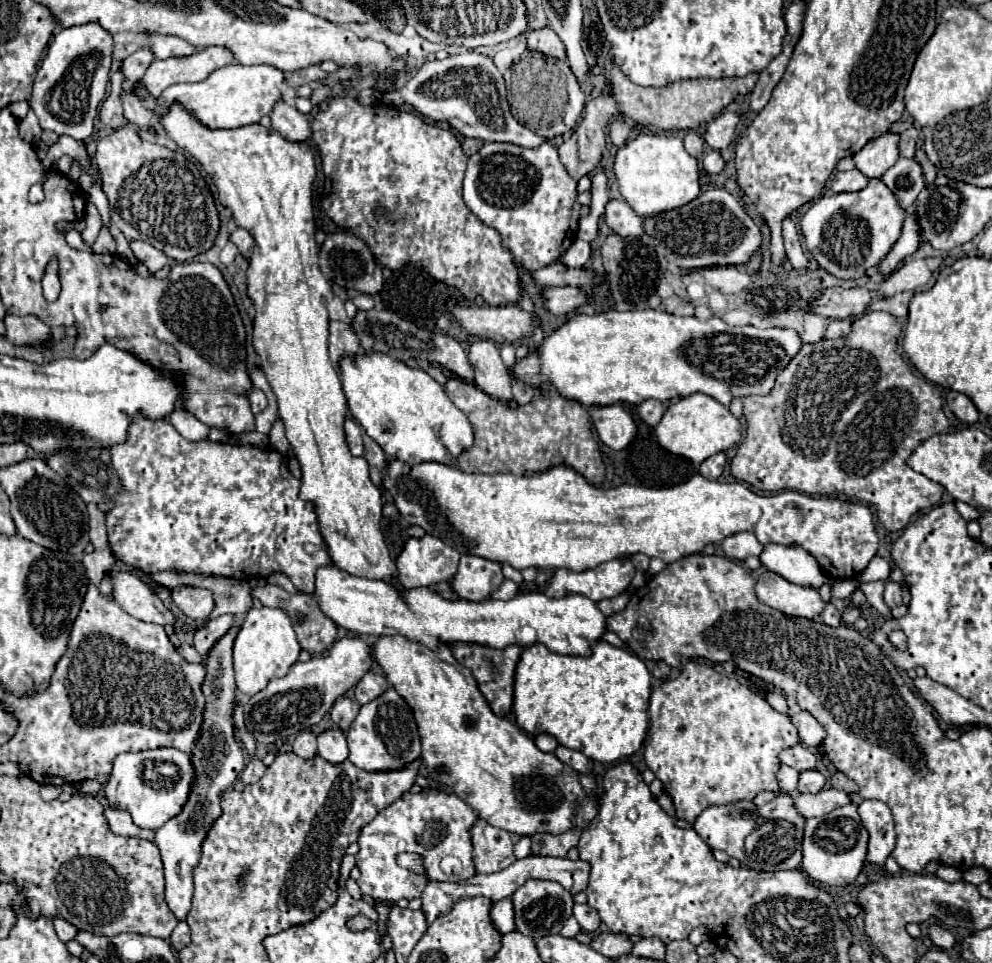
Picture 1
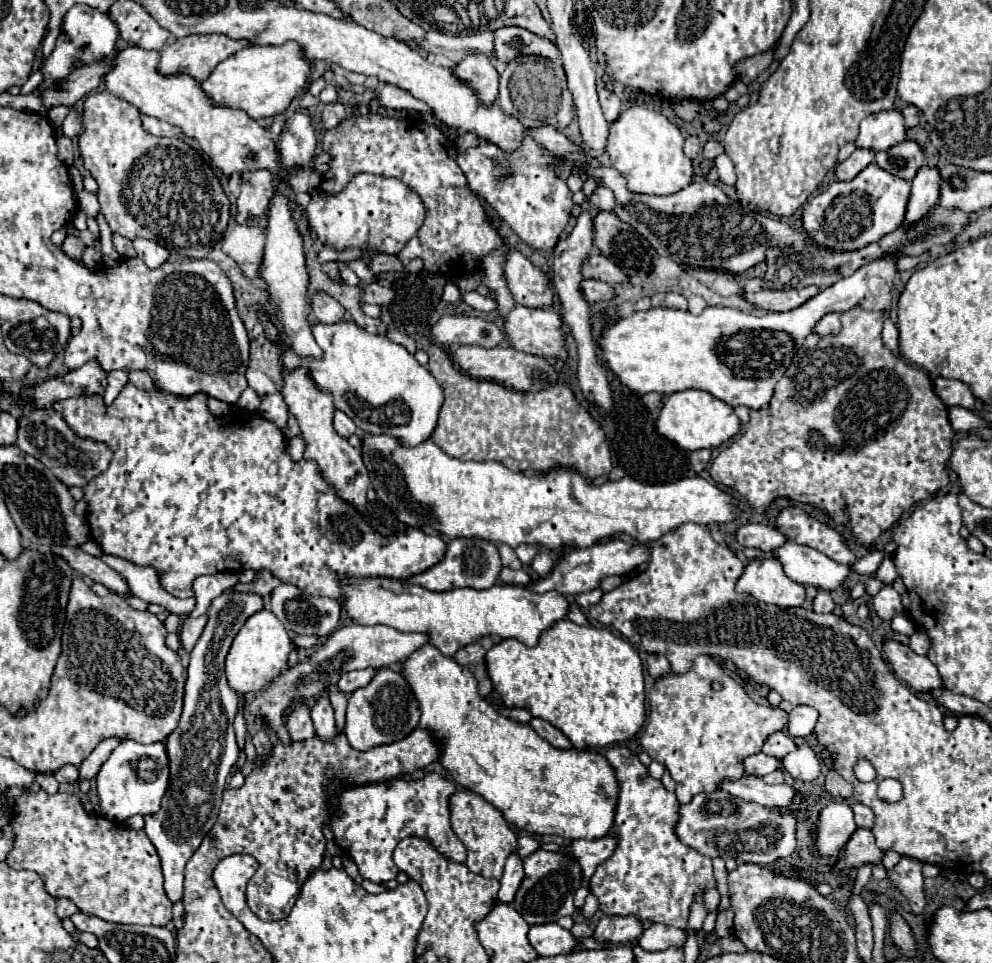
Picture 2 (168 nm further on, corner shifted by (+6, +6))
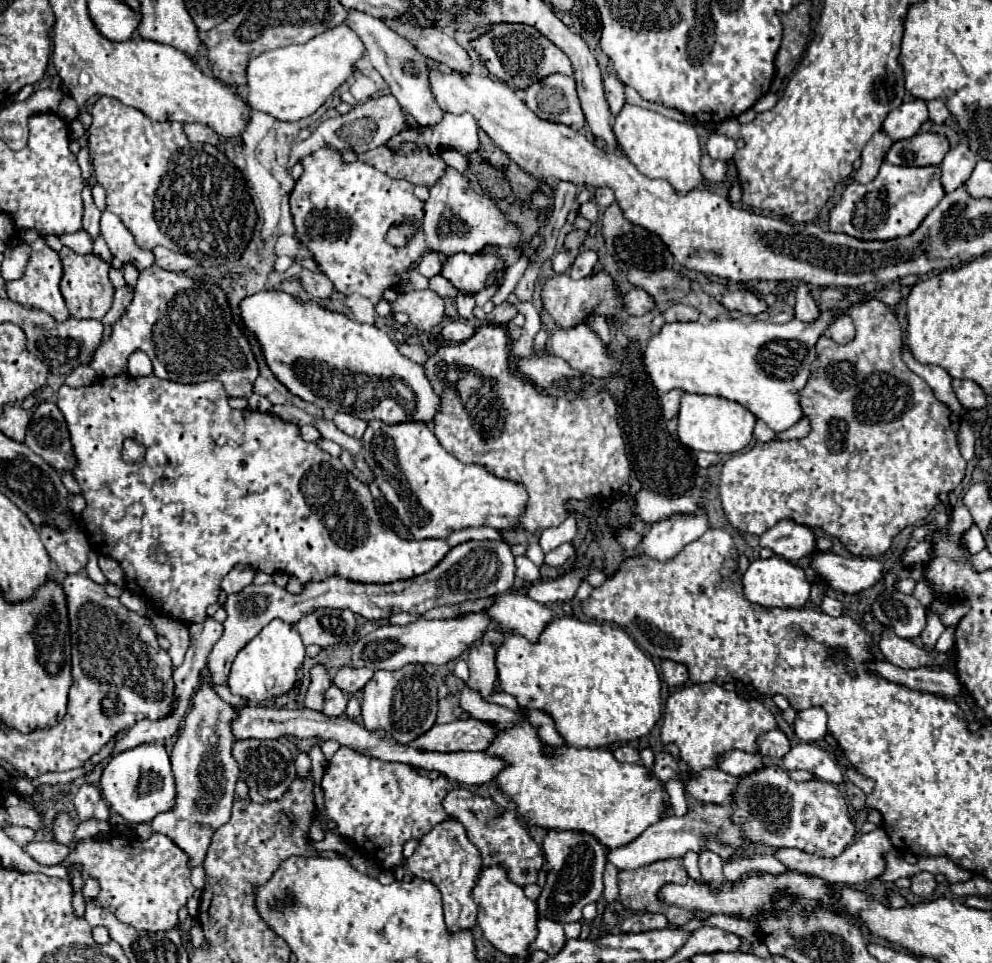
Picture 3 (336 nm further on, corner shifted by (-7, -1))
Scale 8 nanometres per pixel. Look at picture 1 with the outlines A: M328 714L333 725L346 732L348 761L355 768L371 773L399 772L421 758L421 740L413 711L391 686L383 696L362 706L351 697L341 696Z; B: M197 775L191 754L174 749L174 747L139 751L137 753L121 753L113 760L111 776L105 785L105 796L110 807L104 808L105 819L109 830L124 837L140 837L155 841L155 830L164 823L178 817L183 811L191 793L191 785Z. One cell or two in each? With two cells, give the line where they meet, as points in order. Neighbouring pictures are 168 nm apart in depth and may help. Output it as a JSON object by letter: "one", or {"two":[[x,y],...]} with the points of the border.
{"A":{"two":[[362,706],[352,720],[347,732]]},"B":{"two":[[110,806],[125,810],[130,815],[131,820],[138,826],[154,830]]}}

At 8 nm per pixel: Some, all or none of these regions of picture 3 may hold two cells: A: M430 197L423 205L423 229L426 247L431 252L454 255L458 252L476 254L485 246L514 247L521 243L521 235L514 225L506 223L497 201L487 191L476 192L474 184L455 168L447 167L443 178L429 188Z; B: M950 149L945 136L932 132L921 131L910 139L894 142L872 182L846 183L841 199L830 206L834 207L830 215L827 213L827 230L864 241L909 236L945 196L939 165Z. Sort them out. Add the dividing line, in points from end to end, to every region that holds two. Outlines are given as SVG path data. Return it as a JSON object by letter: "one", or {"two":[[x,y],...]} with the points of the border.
{"A":"one","B":{"two":[[885,161],[895,165],[934,165],[938,167]]}}

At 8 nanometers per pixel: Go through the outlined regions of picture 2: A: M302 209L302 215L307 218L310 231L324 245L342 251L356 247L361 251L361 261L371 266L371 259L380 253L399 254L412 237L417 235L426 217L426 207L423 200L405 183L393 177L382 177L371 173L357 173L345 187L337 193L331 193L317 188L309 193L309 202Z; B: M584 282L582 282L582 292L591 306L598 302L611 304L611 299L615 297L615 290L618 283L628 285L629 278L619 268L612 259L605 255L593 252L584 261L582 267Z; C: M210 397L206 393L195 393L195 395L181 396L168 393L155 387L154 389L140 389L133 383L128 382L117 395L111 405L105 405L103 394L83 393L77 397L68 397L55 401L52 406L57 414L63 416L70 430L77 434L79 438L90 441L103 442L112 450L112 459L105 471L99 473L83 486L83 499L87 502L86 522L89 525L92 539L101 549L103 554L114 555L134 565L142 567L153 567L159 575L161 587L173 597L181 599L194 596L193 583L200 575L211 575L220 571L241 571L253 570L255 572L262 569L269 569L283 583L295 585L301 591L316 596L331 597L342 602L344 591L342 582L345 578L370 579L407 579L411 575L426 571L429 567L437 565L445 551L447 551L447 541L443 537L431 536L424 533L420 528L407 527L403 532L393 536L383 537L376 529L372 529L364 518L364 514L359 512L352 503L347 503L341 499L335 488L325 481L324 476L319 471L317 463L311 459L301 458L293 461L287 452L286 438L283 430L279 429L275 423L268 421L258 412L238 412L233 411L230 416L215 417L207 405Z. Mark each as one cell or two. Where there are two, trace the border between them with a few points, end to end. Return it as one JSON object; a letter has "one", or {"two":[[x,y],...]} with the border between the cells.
{"A":"one","B":{"two":[[584,280],[596,278],[608,282],[615,287]]},"C":"one"}

